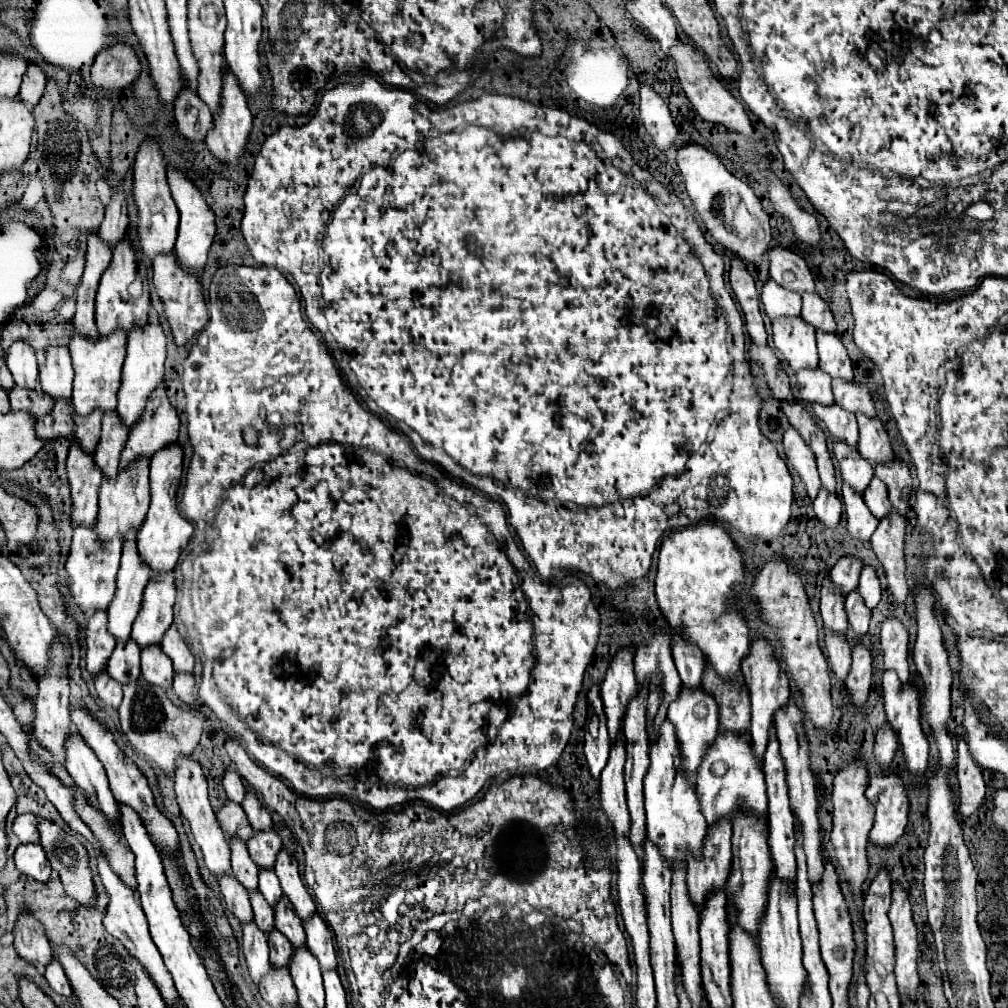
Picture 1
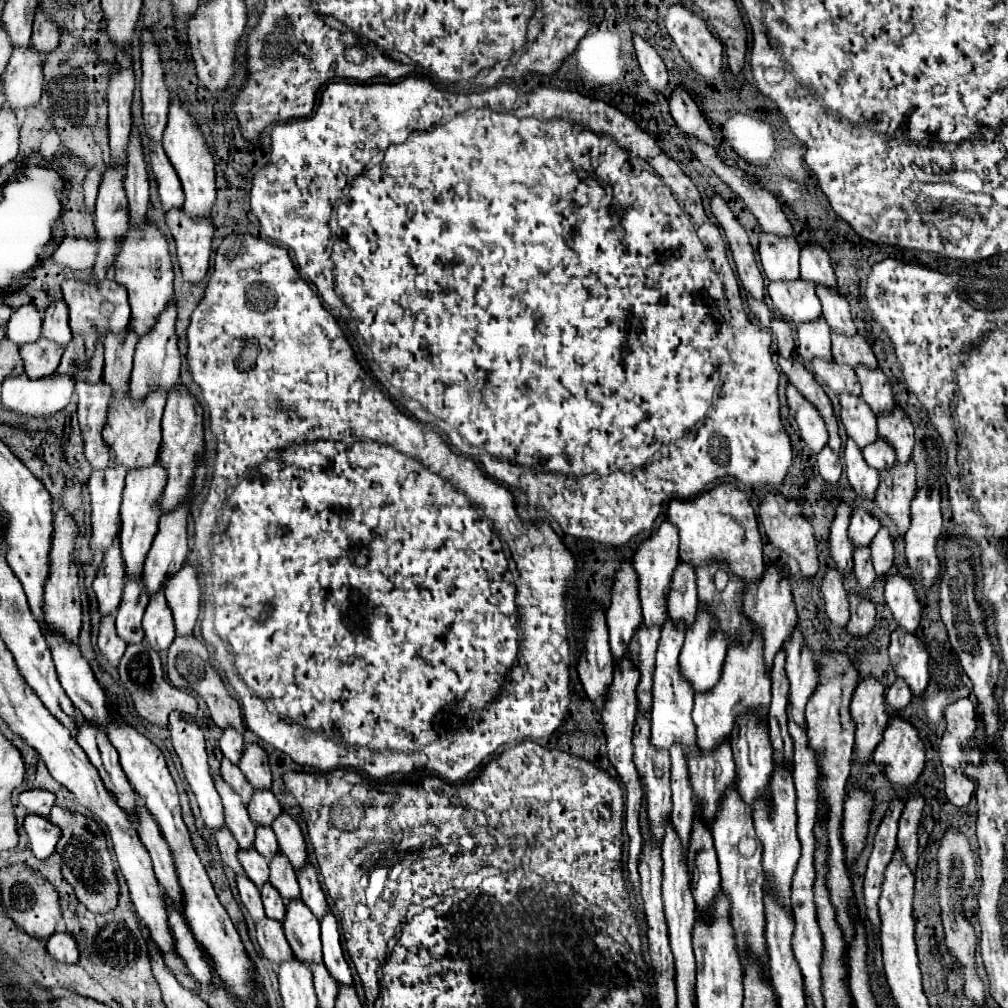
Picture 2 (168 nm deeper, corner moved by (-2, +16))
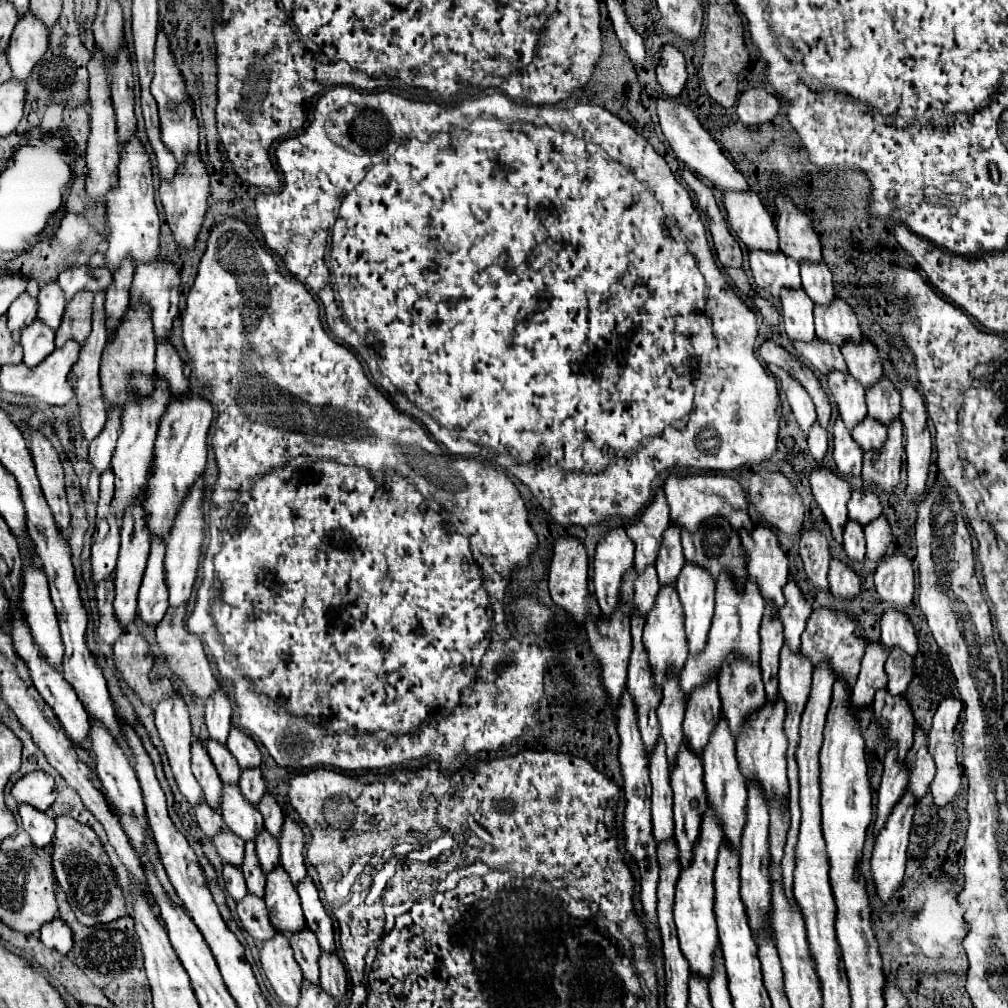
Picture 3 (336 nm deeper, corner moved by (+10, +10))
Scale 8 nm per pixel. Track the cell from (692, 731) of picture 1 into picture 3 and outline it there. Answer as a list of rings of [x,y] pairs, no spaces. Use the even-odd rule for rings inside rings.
[[[686,564],[676,582],[676,592],[684,608],[688,650],[692,656],[696,656],[708,642],[708,628],[714,614],[714,584],[708,570]]]

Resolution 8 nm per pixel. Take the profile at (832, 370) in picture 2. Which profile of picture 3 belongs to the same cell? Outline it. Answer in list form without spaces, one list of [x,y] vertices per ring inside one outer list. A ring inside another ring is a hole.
[[[814,338],[812,342],[794,342],[794,348],[796,348],[796,356],[806,366],[810,366],[812,370],[816,370],[820,374],[830,374],[834,370],[848,372],[838,346],[824,344],[818,338]]]

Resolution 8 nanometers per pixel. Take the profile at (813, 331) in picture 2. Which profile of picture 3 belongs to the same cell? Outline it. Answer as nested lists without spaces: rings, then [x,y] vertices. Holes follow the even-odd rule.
[[[784,290],[780,298],[782,318],[786,326],[786,334],[792,342],[812,342],[814,334],[814,318],[812,318],[812,300],[806,296],[804,290]]]

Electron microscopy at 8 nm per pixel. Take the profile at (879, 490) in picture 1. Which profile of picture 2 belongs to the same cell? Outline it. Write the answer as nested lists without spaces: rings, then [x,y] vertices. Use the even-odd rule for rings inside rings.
[[[878,436],[878,440],[874,440],[872,444],[864,446],[862,450],[866,462],[876,468],[876,470],[884,470],[884,468],[890,468],[894,462],[896,462],[896,454],[894,454],[894,448],[890,448],[890,442],[882,440]]]

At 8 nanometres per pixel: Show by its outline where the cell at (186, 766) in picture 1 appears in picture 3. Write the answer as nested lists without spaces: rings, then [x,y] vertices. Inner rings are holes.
[[[174,692],[170,698],[164,698],[164,702],[160,702],[156,706],[156,728],[160,734],[160,740],[164,744],[164,750],[168,754],[168,762],[174,774],[174,780],[180,788],[180,792],[184,794],[184,798],[190,802],[192,810],[204,800],[204,794],[200,790],[200,784],[196,782],[192,770],[190,770],[190,748],[192,748],[192,728],[190,728],[190,718],[188,718],[188,708],[182,700],[182,696],[178,692]]]

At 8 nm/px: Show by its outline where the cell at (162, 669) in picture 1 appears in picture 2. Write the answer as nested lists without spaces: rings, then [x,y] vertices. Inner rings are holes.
[[[156,592],[150,596],[142,626],[144,626],[146,640],[152,644],[152,648],[156,648],[158,652],[170,648],[172,640],[176,638],[176,632],[174,632],[172,610],[168,610],[164,592]]]

